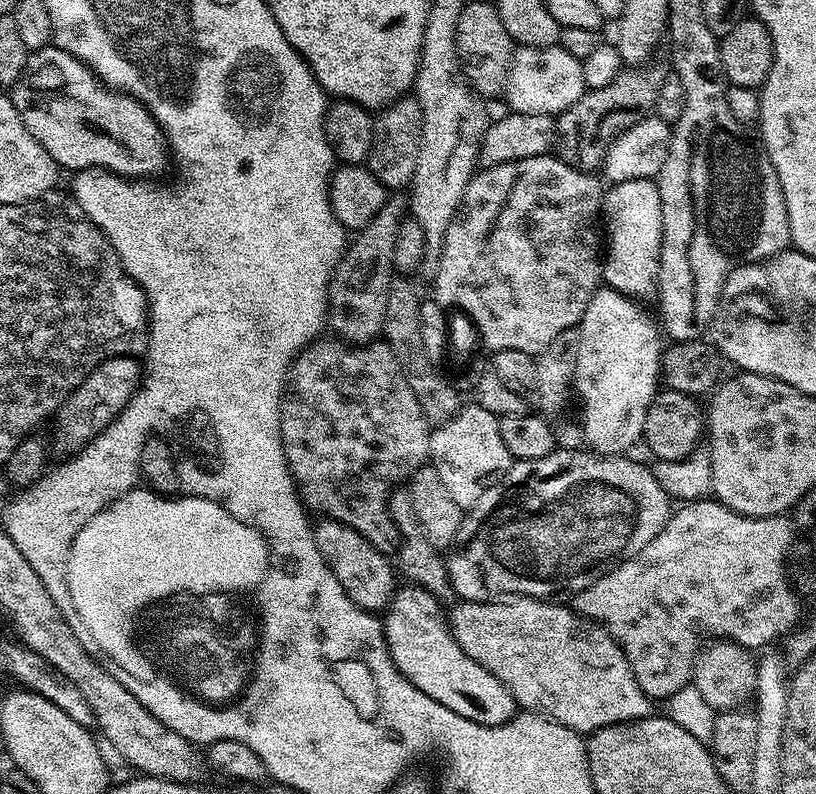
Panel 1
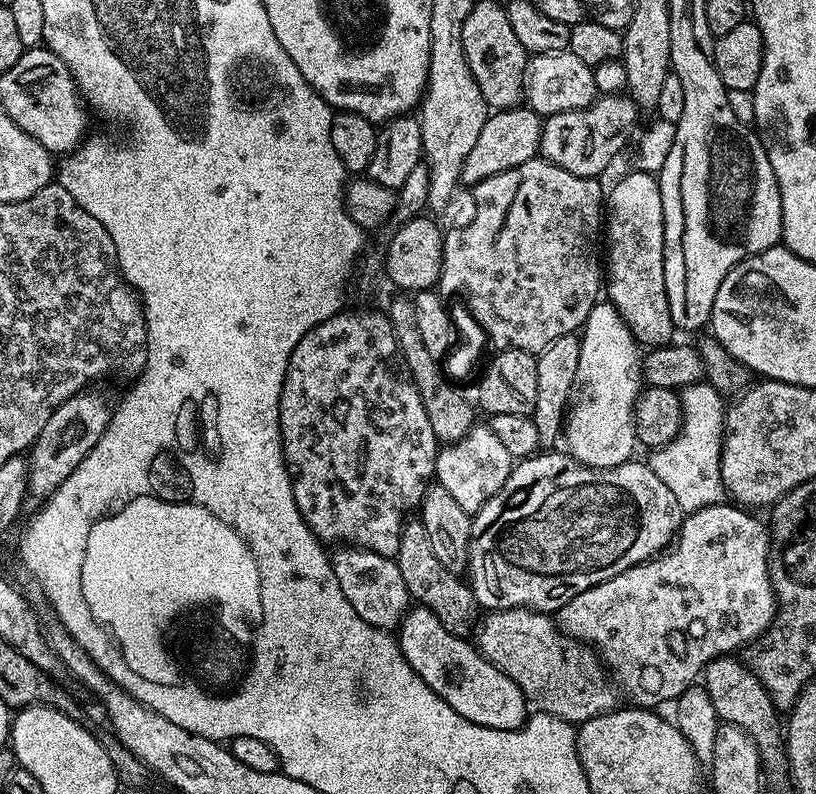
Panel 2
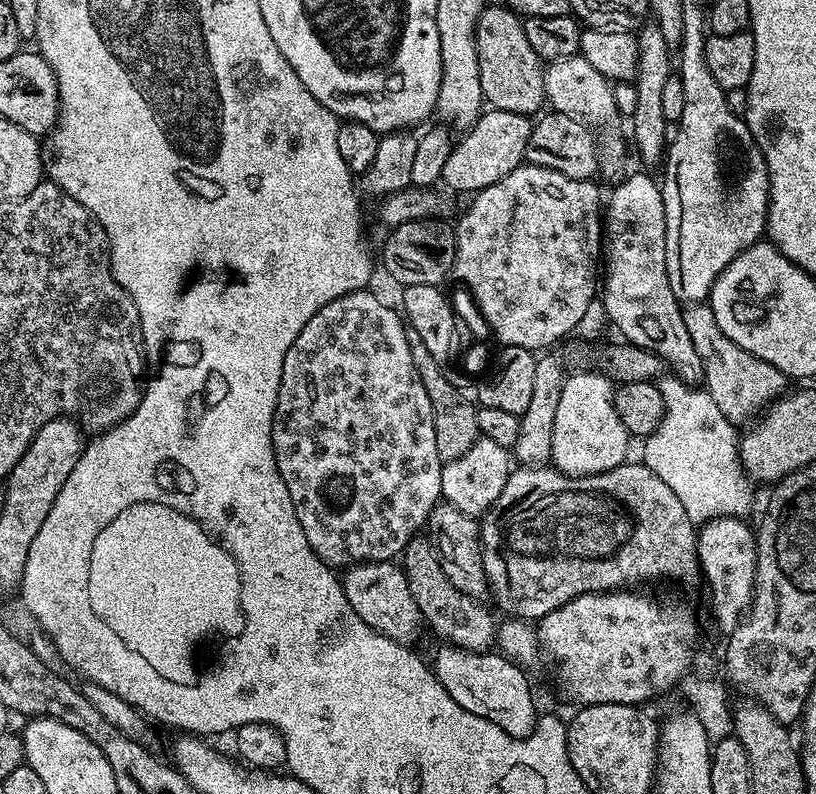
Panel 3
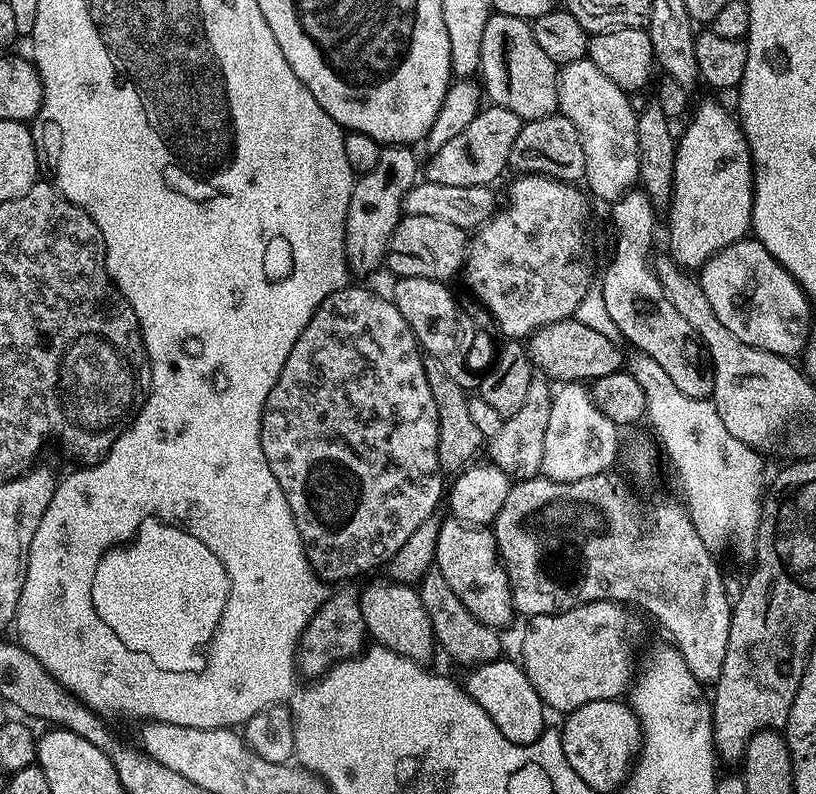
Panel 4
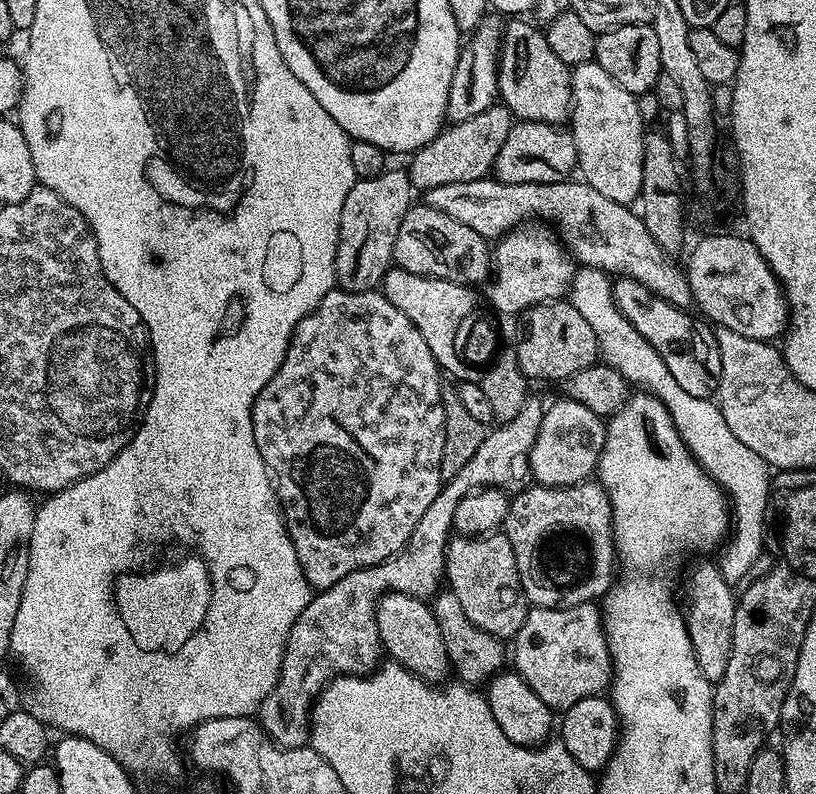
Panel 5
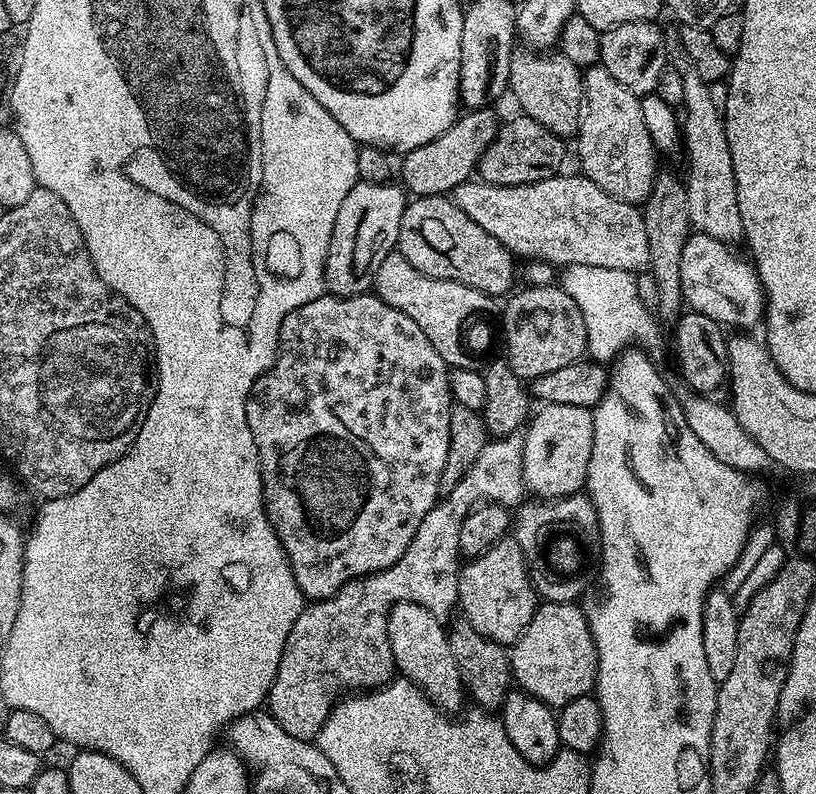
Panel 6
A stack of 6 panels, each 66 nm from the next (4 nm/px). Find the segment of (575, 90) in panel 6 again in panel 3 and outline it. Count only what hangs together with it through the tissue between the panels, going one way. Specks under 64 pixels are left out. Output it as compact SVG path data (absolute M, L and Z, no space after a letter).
M503 3L485 6L478 18L476 45L478 46L478 74L482 94L492 108L531 117L545 107L544 70L540 56L534 54L526 39L524 20Z

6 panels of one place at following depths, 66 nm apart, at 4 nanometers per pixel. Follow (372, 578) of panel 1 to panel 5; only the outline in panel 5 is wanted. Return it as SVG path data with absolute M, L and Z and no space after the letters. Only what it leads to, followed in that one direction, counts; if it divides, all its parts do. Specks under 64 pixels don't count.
M388 592L376 603L376 621L380 641L384 643L384 652L392 655L389 657L395 663L433 686L449 679L450 665L446 654L446 642L442 642L442 630L438 630L438 622L425 601L410 594Z

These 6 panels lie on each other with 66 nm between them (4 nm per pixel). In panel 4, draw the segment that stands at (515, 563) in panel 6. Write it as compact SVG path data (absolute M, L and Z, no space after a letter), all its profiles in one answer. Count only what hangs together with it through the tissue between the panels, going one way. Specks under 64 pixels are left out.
M455 518L441 519L434 568L442 574L442 578L446 578L450 590L462 598L462 606L466 606L466 610L470 610L478 622L486 622L486 626L504 630L512 616L517 615L508 575L500 563L500 552L496 548L491 527L463 524Z

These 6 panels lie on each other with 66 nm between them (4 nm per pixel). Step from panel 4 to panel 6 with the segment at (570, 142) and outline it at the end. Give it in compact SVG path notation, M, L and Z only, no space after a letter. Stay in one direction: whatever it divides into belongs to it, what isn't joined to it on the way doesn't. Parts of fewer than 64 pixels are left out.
M516 114L513 120L505 119L496 132L494 142L484 153L478 165L479 179L494 186L518 186L545 180L557 175L564 164L564 144L546 126L534 122L534 118Z

